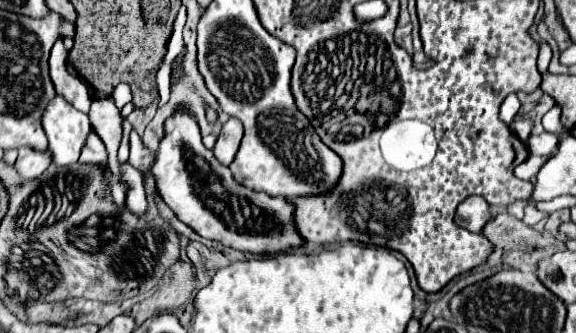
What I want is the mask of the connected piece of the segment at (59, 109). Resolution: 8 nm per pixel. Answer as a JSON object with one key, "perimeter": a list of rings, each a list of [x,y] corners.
{"perimeter":[[[55,96],[43,116],[43,130],[49,138],[49,150],[53,152],[53,164],[69,166],[79,160],[79,152],[85,144],[85,136],[91,130],[87,114],[79,112],[63,96]]]}

